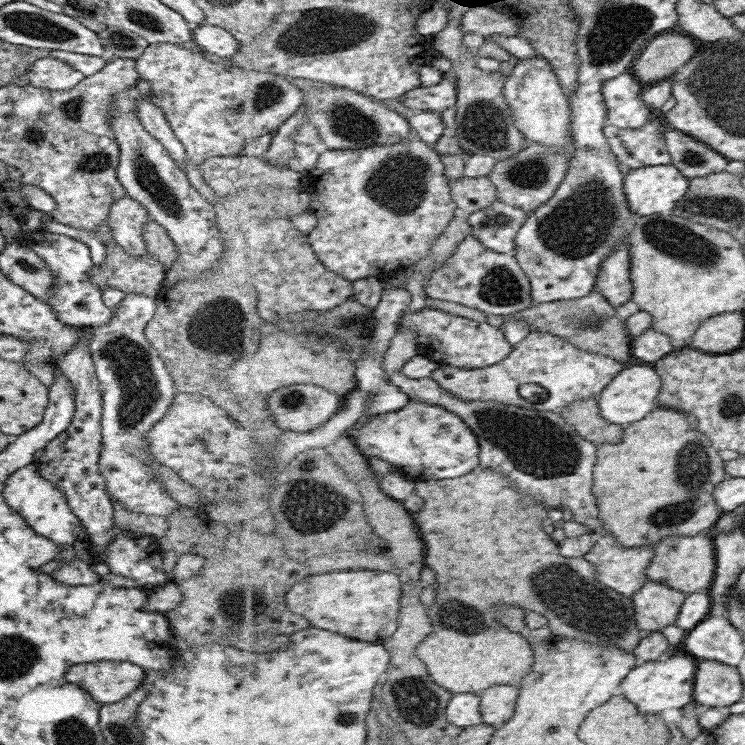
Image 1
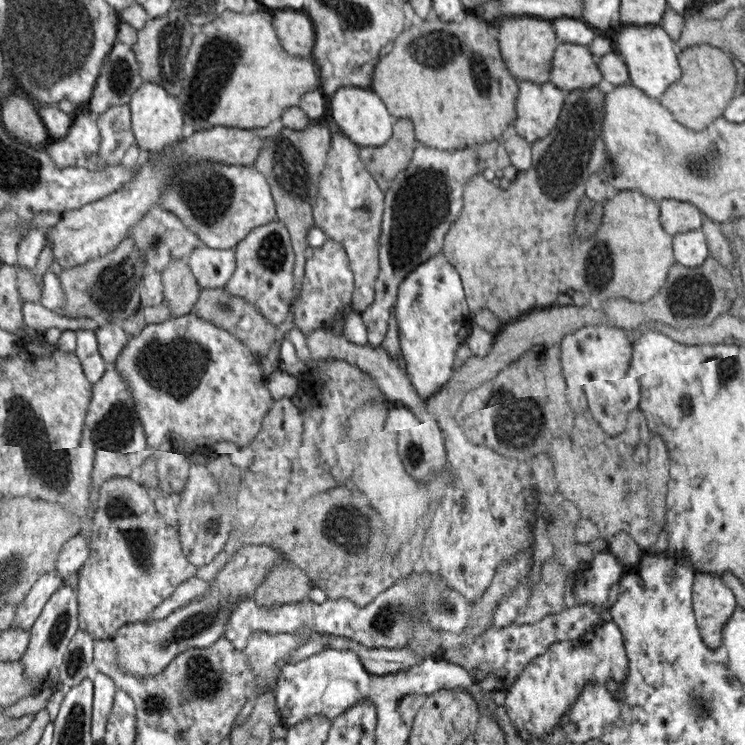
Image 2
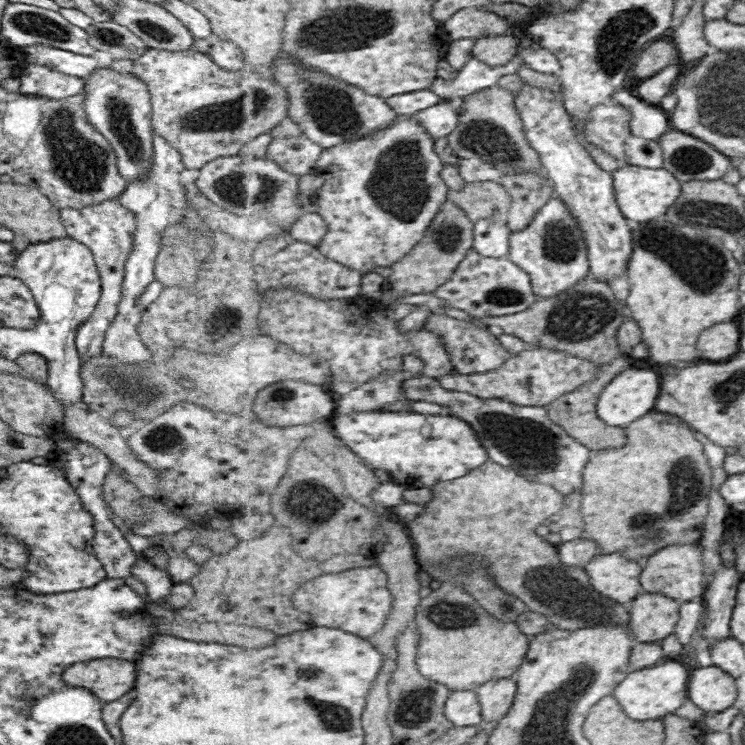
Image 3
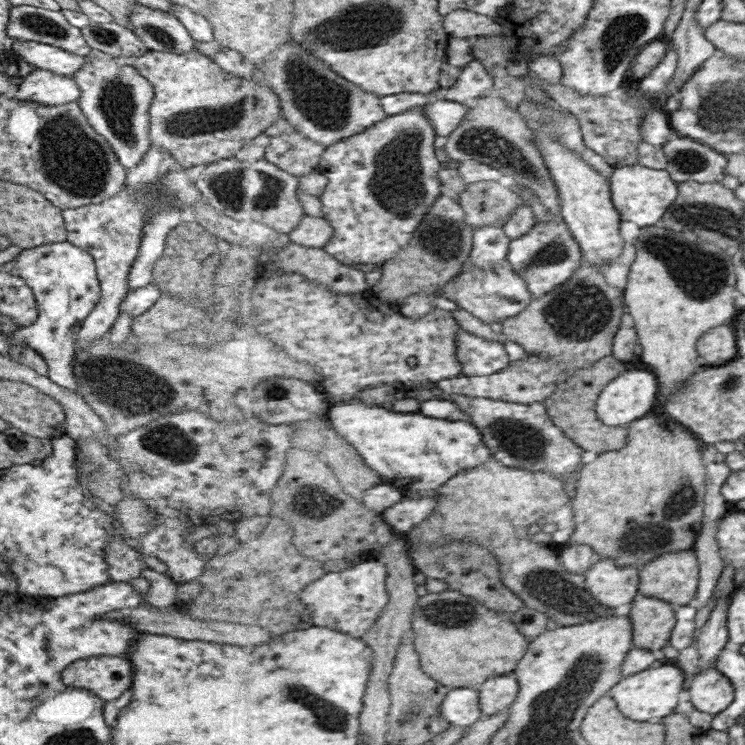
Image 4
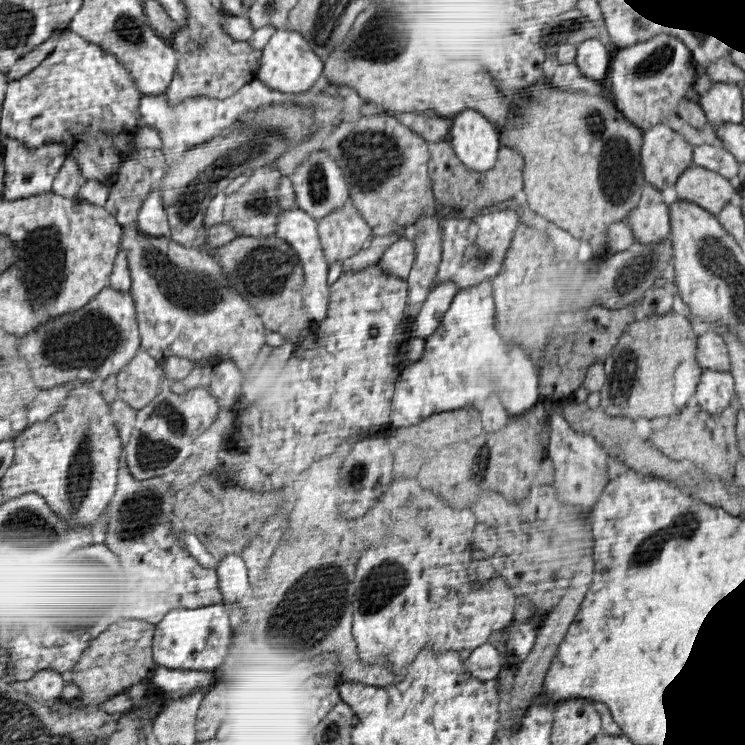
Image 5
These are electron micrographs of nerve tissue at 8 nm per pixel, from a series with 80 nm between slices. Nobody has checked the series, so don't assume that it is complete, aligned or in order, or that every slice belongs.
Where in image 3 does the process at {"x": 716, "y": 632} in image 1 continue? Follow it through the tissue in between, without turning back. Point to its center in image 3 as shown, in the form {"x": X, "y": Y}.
{"x": 730, "y": 654}

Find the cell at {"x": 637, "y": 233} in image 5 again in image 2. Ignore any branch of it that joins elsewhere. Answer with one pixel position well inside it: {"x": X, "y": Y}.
{"x": 539, "y": 105}

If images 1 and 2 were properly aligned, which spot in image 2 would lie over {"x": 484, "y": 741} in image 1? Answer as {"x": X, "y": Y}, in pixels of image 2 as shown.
{"x": 720, "y": 225}

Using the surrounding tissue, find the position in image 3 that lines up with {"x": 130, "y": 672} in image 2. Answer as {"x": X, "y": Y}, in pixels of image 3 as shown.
{"x": 99, "y": 93}

